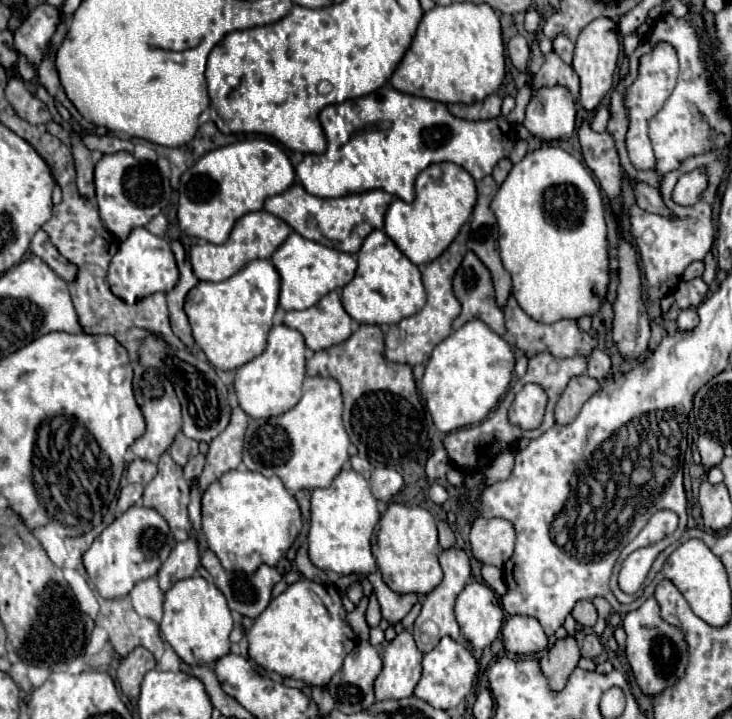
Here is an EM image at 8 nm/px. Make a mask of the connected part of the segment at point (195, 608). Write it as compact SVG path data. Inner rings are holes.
M189 577L177 581L165 593L165 615L161 621L161 631L167 643L187 665L213 663L229 653L229 633L233 629L233 617L227 607L223 593L203 577Z

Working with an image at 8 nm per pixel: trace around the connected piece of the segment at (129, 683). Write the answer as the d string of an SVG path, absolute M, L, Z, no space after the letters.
M137 647L135 651L131 651L119 665L117 669L117 679L121 683L123 693L131 699L131 697L139 697L141 691L141 681L145 677L147 671L151 671L155 667L155 659L153 653Z

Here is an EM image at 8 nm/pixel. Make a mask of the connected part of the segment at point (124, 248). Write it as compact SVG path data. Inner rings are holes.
M145 227L133 229L133 233L119 245L119 251L111 259L109 273L107 273L111 291L127 303L135 303L157 291L167 293L175 287L177 279L179 279L179 271L177 271L175 257L173 257L169 243L165 239L149 233Z

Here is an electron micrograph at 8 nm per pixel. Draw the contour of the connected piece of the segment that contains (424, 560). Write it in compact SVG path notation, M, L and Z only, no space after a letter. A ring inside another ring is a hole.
M391 503L383 513L379 525L375 527L375 533L371 537L371 549L383 581L395 593L427 595L441 583L443 571L437 561L437 553L441 551L437 543L437 525L433 515L423 507Z

